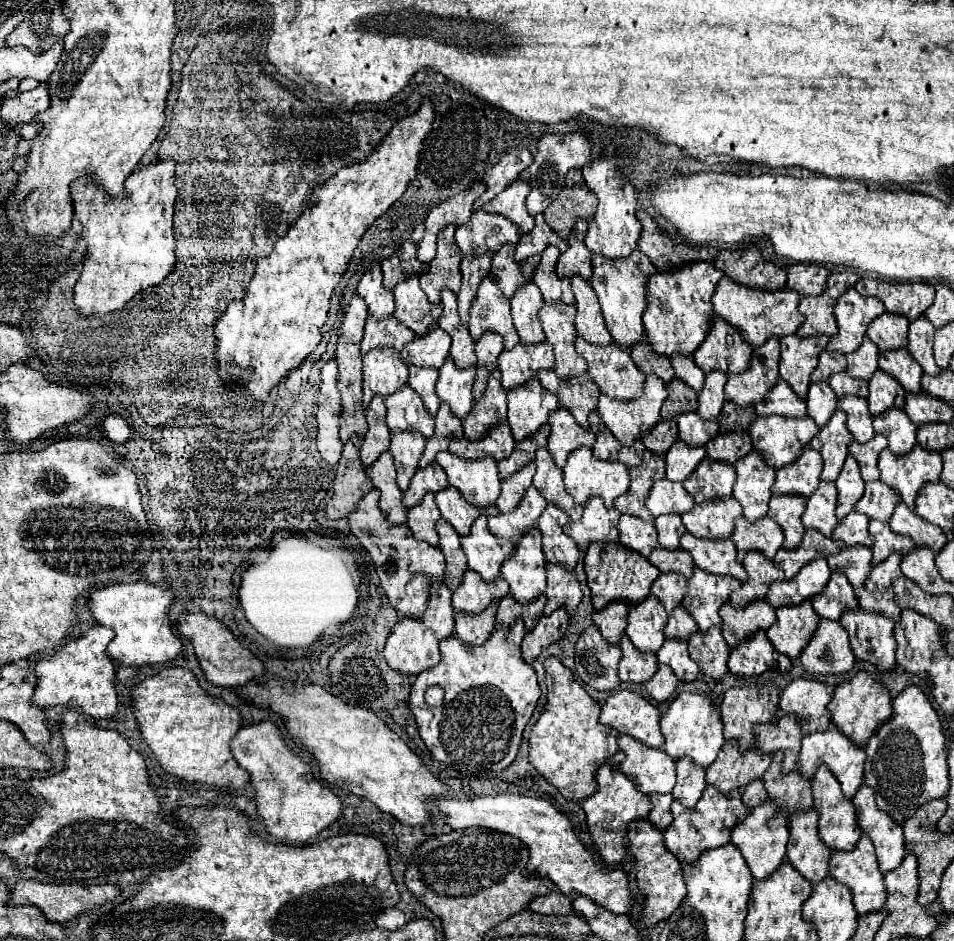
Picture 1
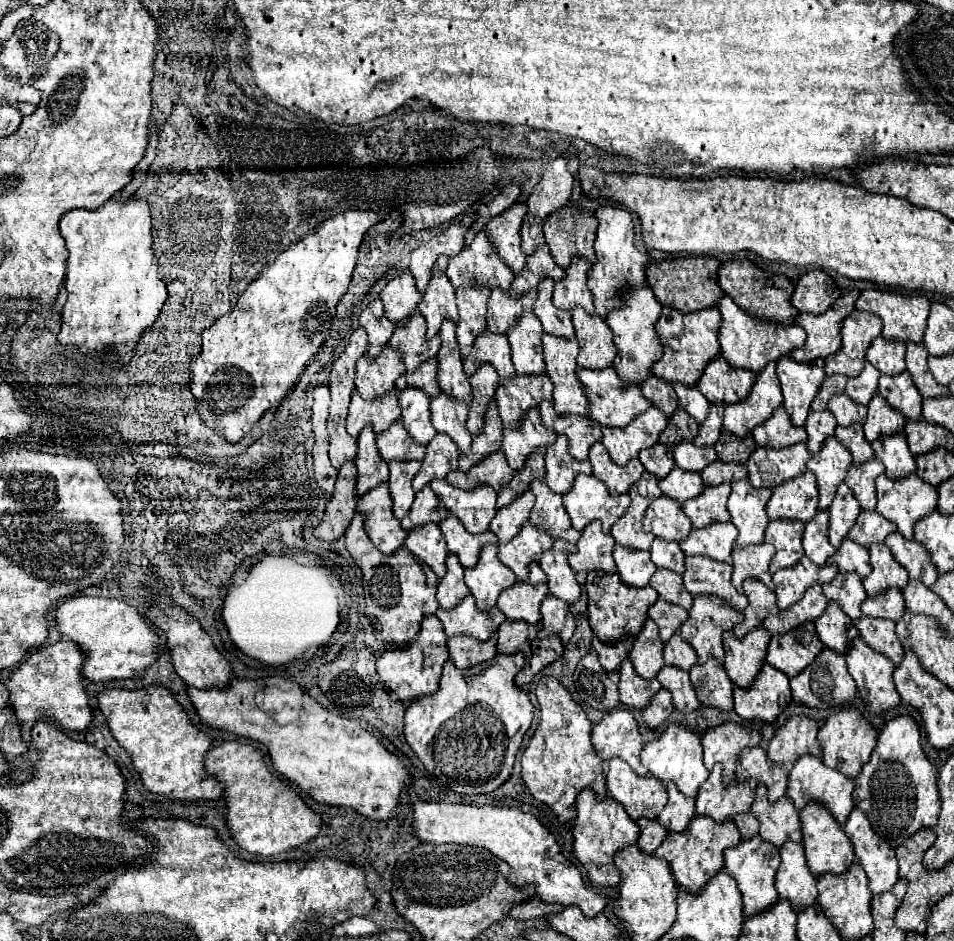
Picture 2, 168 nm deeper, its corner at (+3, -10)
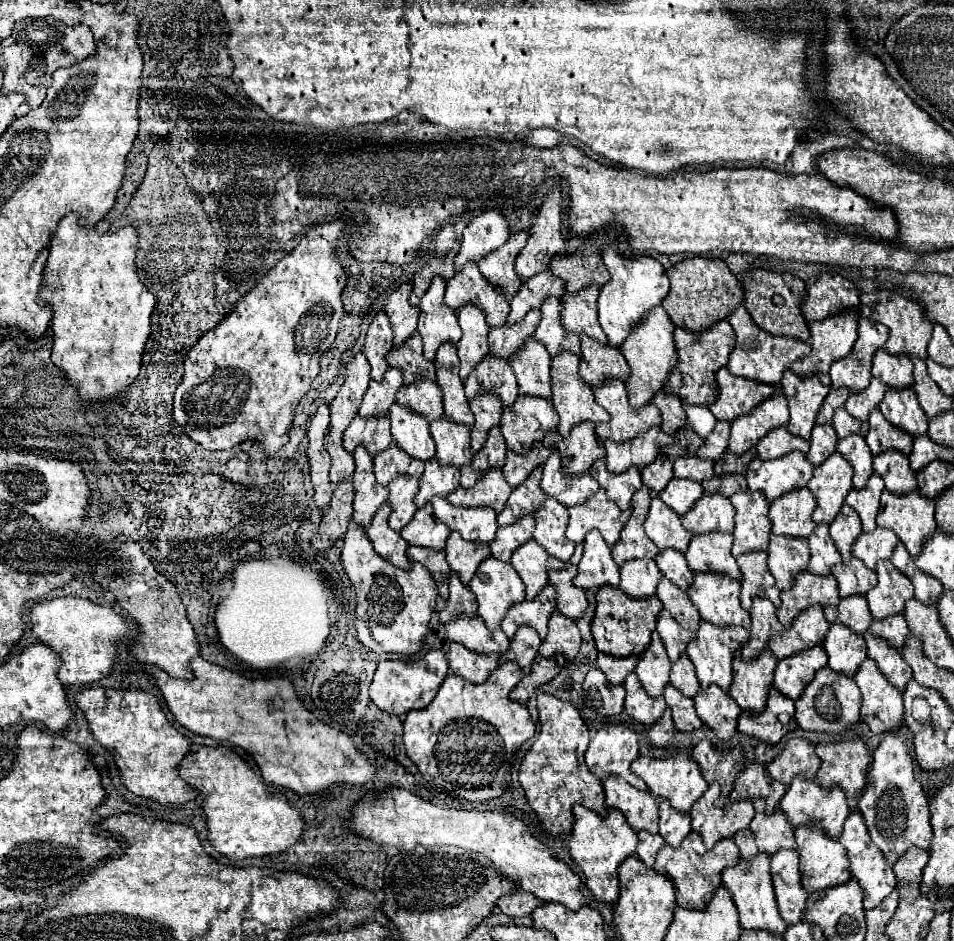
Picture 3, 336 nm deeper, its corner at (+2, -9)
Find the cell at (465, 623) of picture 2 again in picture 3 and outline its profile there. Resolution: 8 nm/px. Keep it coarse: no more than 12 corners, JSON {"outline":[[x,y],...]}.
{"outline":[[475,617],[445,625],[451,641],[475,653],[505,653],[507,635]]}

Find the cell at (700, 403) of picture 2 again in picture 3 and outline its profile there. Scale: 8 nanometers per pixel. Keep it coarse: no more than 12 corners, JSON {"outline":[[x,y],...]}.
{"outline":[[683,405],[689,427],[707,437],[717,419],[703,405]]}

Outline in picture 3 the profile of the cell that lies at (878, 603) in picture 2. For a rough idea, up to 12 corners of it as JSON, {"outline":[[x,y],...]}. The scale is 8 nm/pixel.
{"outline":[[903,615],[873,621],[871,635],[885,639],[899,653],[907,643]]}

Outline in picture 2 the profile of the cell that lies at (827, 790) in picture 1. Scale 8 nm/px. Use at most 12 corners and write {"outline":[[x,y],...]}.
{"outline":[[818,802],[800,812],[802,842],[816,876],[854,860],[850,838]]}

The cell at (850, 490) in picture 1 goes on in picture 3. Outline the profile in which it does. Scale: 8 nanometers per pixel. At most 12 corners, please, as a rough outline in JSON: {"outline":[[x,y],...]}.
{"outline":[[845,505],[829,531],[843,563],[849,563],[853,543],[863,533],[859,515]]}

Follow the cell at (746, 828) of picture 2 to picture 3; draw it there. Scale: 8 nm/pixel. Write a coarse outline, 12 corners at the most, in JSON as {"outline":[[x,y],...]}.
{"outline":[[747,831],[735,835],[741,859],[757,857],[753,835]]}

